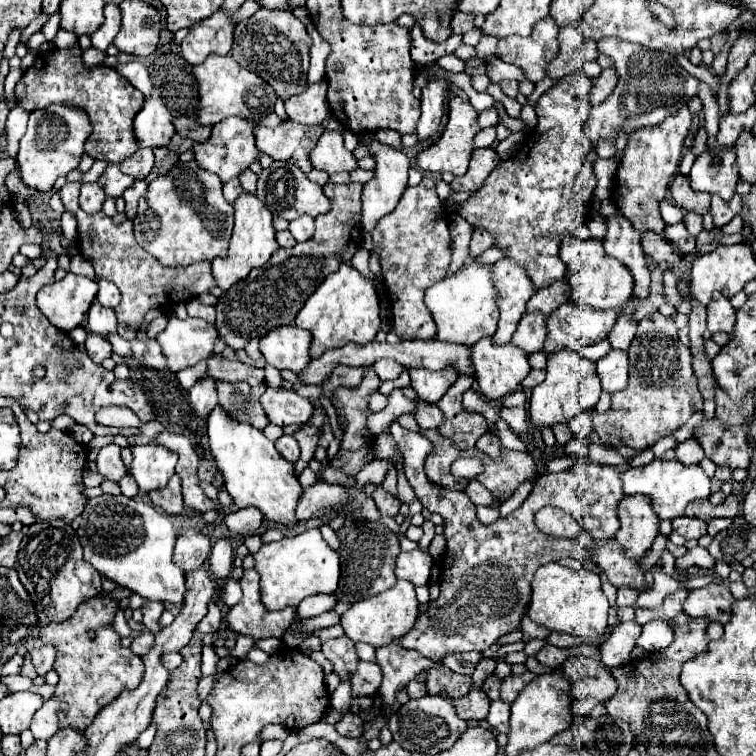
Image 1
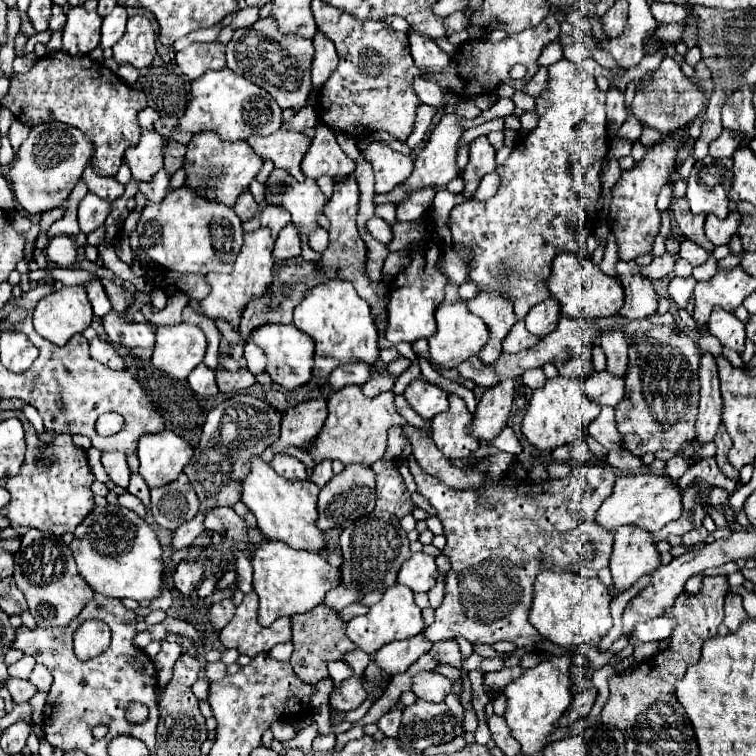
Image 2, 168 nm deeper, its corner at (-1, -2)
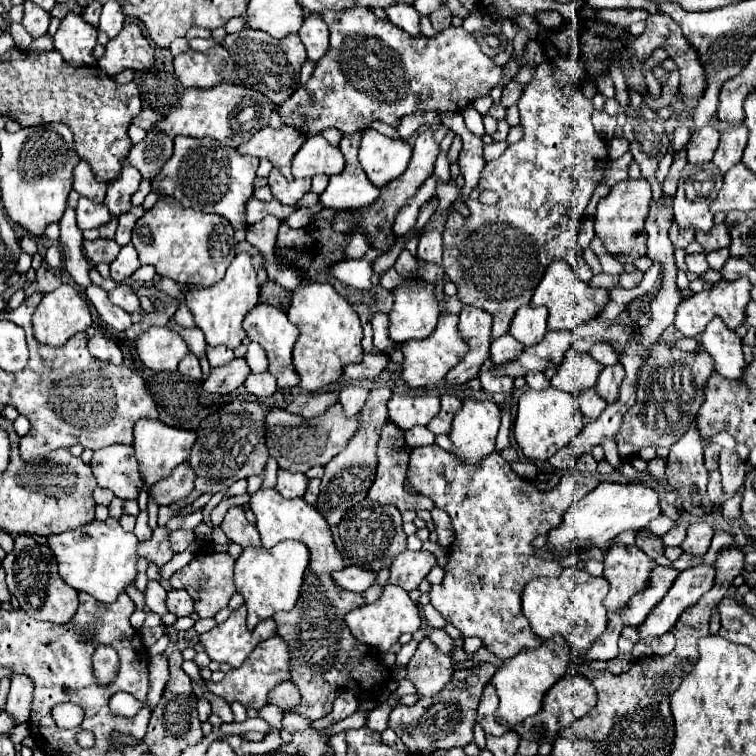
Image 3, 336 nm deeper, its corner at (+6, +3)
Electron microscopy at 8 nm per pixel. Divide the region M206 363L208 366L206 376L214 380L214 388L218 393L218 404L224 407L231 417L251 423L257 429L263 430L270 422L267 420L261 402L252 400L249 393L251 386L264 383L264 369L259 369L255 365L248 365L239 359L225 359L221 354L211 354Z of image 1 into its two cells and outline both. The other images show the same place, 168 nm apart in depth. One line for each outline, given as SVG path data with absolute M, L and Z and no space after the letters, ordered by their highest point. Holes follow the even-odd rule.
M211 354L206 360L207 372L213 380L225 382L246 382L249 386L264 383L264 369L248 365L239 359L225 359L221 354Z
M214 380L214 388L218 393L218 404L224 407L231 417L251 423L259 430L263 430L270 423L261 402L250 397L251 386L248 383Z

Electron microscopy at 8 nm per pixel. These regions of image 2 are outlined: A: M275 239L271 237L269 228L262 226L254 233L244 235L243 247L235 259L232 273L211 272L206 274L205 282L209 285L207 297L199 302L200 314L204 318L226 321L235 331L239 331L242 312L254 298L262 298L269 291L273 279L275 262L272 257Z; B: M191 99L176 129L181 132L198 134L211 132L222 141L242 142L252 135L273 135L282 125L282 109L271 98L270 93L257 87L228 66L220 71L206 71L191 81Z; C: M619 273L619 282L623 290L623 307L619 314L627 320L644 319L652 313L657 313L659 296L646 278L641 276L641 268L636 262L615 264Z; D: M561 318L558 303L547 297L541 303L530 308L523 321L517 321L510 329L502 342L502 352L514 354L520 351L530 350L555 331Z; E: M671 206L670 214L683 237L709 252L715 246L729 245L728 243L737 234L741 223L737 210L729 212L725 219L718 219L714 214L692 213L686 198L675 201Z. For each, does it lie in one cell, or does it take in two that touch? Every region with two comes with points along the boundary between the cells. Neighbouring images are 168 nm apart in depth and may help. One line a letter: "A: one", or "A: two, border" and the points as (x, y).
A: one
B: one
C: one
D: two, border (523, 321), (525, 328), (540, 340)
E: two, border (707, 214), (702, 224), (702, 229), (705, 238), (714, 246)

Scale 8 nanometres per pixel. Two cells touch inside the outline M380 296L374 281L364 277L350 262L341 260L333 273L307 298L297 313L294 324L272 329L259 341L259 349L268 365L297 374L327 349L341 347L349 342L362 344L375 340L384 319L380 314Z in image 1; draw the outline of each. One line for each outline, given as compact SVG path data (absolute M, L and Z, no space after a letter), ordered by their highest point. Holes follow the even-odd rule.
M341 260L333 273L326 274L324 281L307 298L297 313L294 324L312 335L309 356L317 358L327 349L341 347L349 342L362 344L375 340L384 319L380 314L380 296L374 281L364 277L350 262Z
M295 324L272 329L259 341L259 349L268 365L297 374L310 364L312 335Z

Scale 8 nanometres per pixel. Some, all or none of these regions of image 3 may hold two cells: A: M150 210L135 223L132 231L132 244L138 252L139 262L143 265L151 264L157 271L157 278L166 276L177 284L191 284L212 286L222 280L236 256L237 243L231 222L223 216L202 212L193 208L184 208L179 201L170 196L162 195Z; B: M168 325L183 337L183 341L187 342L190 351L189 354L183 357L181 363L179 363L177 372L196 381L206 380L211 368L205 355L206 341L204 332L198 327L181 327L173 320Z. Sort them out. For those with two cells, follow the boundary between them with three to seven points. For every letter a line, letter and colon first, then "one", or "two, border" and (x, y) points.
A: one
B: two, border (190, 353), (199, 361), (202, 380)

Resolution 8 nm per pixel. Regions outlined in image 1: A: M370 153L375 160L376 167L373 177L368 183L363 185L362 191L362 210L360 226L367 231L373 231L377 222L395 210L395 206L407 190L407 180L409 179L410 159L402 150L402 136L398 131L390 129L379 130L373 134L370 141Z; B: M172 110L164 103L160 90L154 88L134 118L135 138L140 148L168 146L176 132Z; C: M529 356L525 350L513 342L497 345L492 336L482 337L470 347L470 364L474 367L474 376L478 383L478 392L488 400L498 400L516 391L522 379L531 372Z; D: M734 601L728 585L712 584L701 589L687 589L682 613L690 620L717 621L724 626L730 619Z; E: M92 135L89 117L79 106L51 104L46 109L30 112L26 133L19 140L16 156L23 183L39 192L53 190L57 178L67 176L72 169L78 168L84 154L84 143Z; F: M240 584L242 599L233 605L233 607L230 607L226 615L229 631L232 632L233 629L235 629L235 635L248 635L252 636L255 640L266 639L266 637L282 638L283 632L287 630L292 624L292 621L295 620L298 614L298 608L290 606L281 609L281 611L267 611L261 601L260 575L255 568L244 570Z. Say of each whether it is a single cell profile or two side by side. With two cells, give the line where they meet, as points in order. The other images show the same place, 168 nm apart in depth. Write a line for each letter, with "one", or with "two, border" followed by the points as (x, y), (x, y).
A: two, border (372, 137), (386, 144), (400, 150)
B: one
C: one
D: one
E: one
F: one

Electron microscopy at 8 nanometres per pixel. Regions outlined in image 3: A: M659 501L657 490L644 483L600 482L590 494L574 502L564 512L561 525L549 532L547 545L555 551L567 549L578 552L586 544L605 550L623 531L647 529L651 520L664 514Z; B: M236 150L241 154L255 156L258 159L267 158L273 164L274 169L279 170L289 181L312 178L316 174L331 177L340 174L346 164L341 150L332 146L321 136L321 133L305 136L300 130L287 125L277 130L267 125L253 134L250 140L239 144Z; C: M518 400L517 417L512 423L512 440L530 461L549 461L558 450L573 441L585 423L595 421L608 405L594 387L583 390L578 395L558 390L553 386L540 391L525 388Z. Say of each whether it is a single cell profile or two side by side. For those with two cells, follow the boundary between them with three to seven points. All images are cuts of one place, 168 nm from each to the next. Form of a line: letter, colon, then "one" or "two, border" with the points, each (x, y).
A: one
B: two, border (307, 136), (291, 160), (291, 174), (294, 178)
C: two, border (576, 395), (576, 407), (587, 421)

